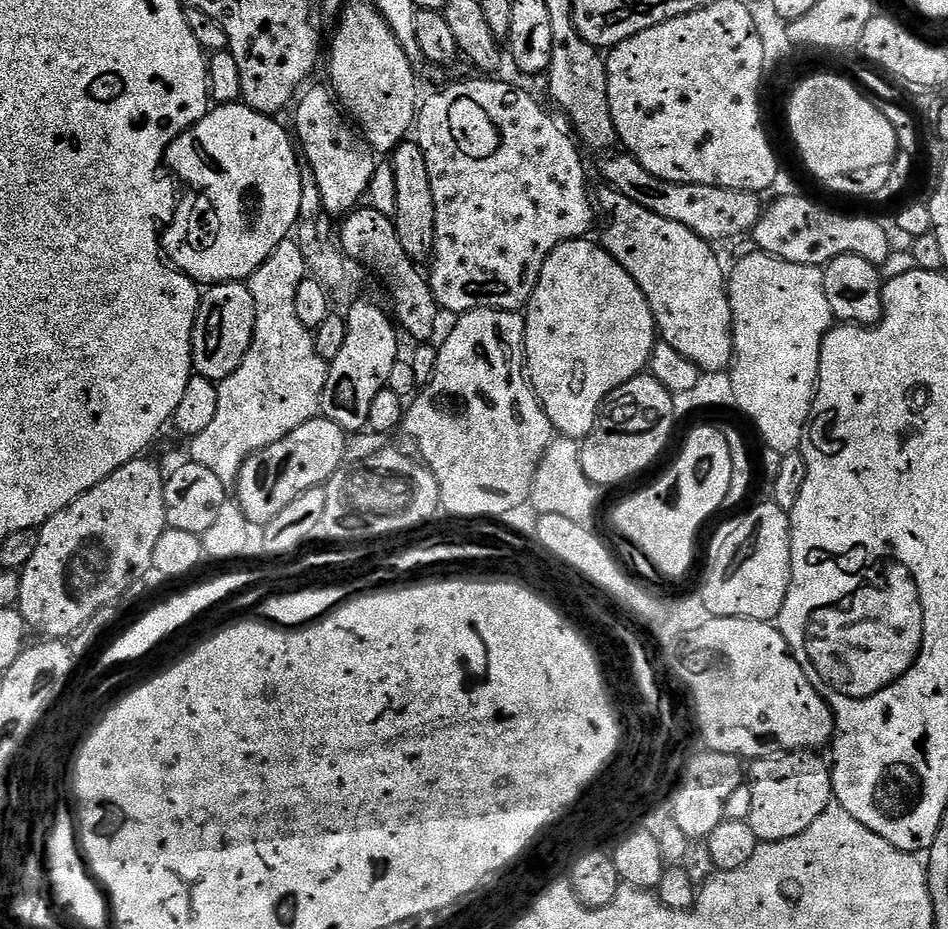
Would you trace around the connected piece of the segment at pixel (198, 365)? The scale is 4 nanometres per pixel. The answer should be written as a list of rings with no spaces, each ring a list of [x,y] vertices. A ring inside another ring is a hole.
[[[247,283],[213,284],[203,293],[192,335],[192,366],[197,376],[217,382],[234,374],[254,338],[256,303]]]

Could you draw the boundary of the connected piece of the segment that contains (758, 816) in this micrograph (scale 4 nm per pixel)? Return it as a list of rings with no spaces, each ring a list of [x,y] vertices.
[[[786,752],[774,756],[767,756],[765,760],[753,760],[746,772],[746,782],[750,786],[750,794],[754,807],[750,809],[750,818],[747,820],[750,830],[754,830],[761,842],[773,844],[782,842],[786,838],[794,838],[802,834],[802,830],[810,830],[814,826],[818,814],[826,810],[826,806],[834,803],[832,795],[832,769],[829,761],[823,755],[811,752]]]

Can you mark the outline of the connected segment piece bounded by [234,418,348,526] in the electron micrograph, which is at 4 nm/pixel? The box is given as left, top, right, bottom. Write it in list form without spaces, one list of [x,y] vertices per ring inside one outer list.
[[[317,418],[298,426],[286,438],[255,452],[242,466],[234,485],[234,500],[249,525],[265,526],[300,494],[328,483],[345,463],[348,436],[334,422]]]

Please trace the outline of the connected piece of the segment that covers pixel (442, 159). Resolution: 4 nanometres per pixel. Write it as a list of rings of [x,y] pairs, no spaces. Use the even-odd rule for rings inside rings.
[[[500,78],[480,79],[484,80],[464,80],[461,84],[450,85],[444,93],[434,93],[425,104],[423,101],[419,105],[414,125],[415,143],[419,144],[426,158],[426,170],[430,170],[430,190],[434,194],[436,211],[436,241],[432,243],[430,283],[433,296],[445,313],[448,311],[463,314],[479,308],[493,308],[503,312],[520,312],[527,309],[528,300],[534,294],[534,286],[538,282],[538,274],[542,274],[542,266],[548,255],[562,242],[587,237],[592,228],[594,200],[591,195],[588,197],[588,176],[584,173],[583,162],[580,161],[581,149],[577,141],[556,125],[554,117],[547,116],[540,109],[539,102],[530,93],[523,92],[504,80],[496,80]]]

